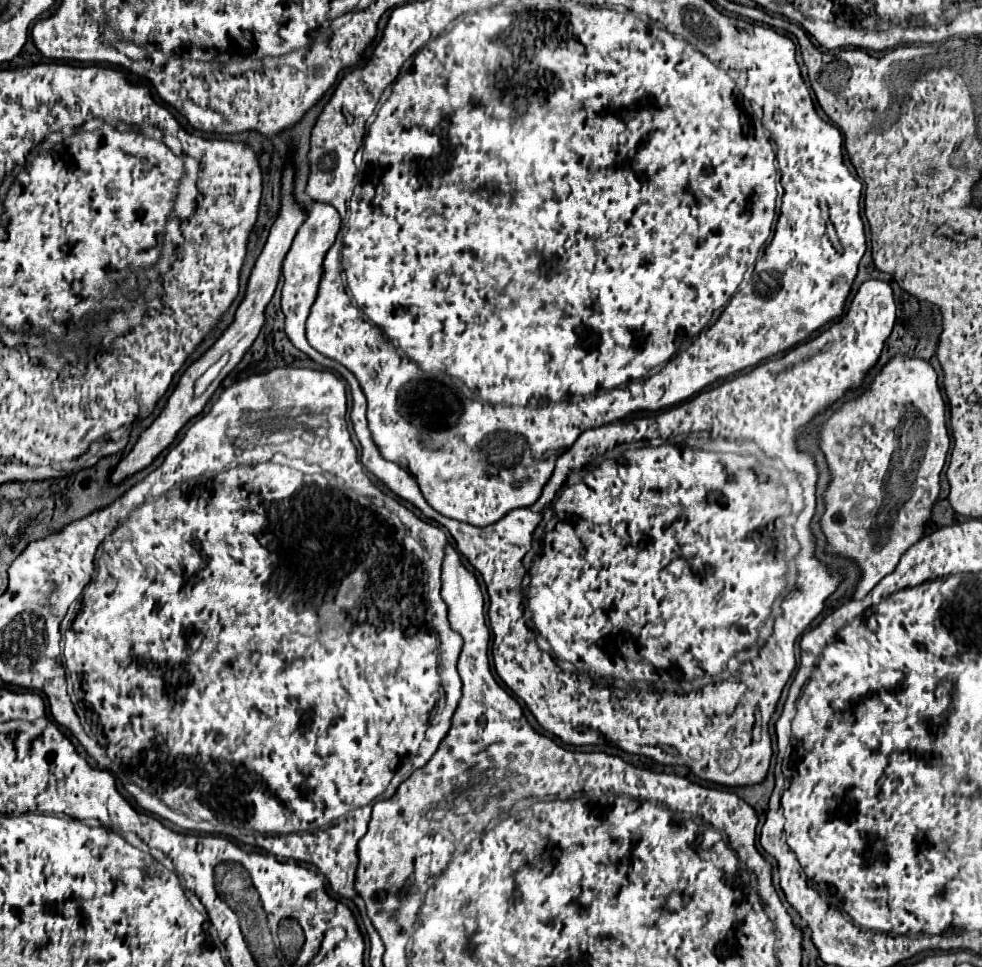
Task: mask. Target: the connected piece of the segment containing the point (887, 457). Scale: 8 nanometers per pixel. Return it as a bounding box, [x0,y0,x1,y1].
[820,356,950,598]

